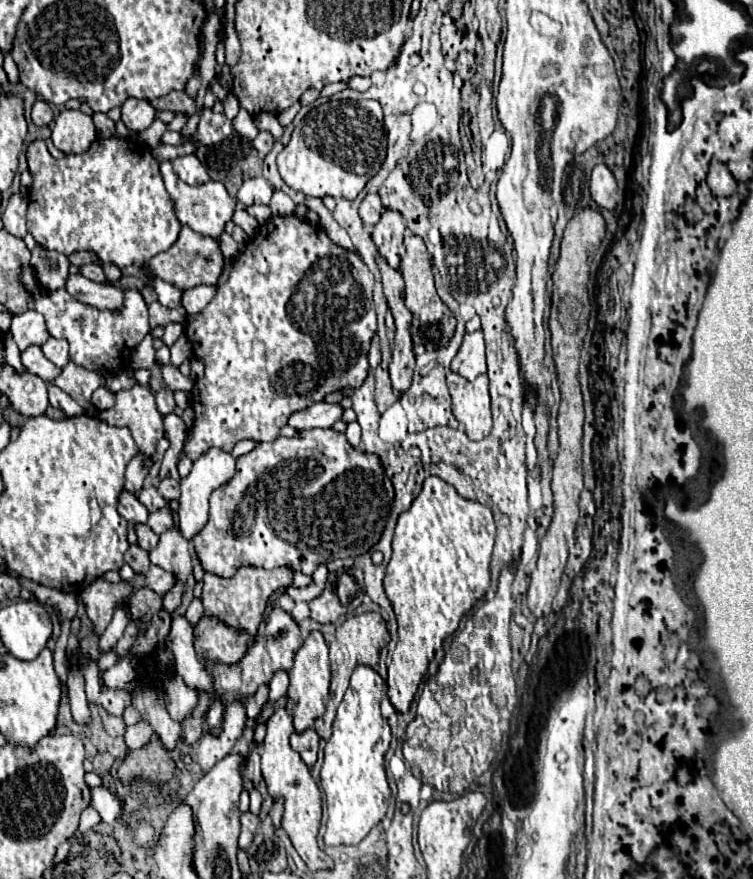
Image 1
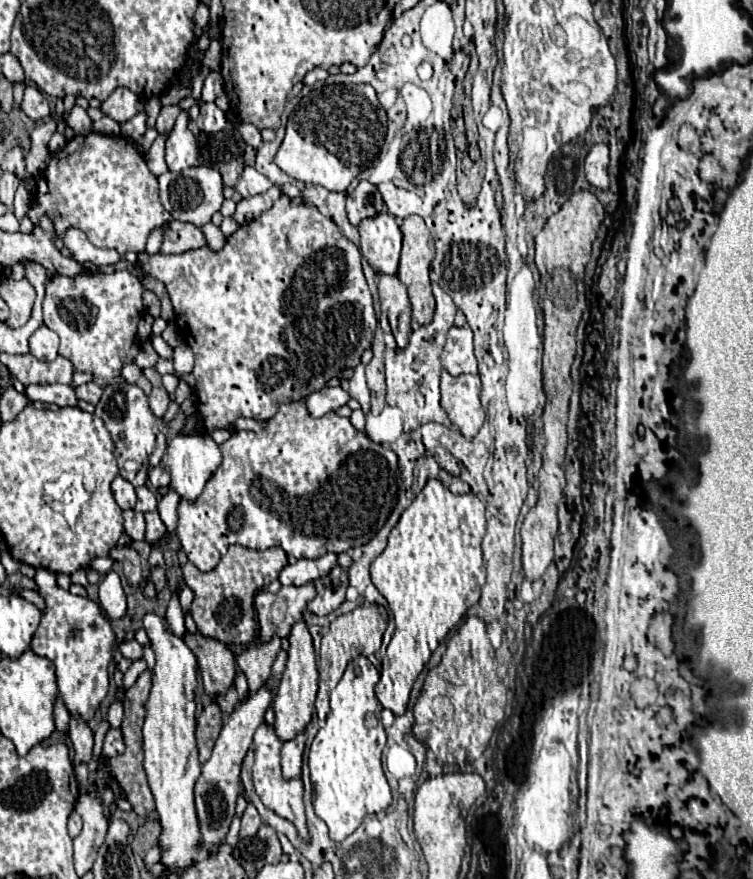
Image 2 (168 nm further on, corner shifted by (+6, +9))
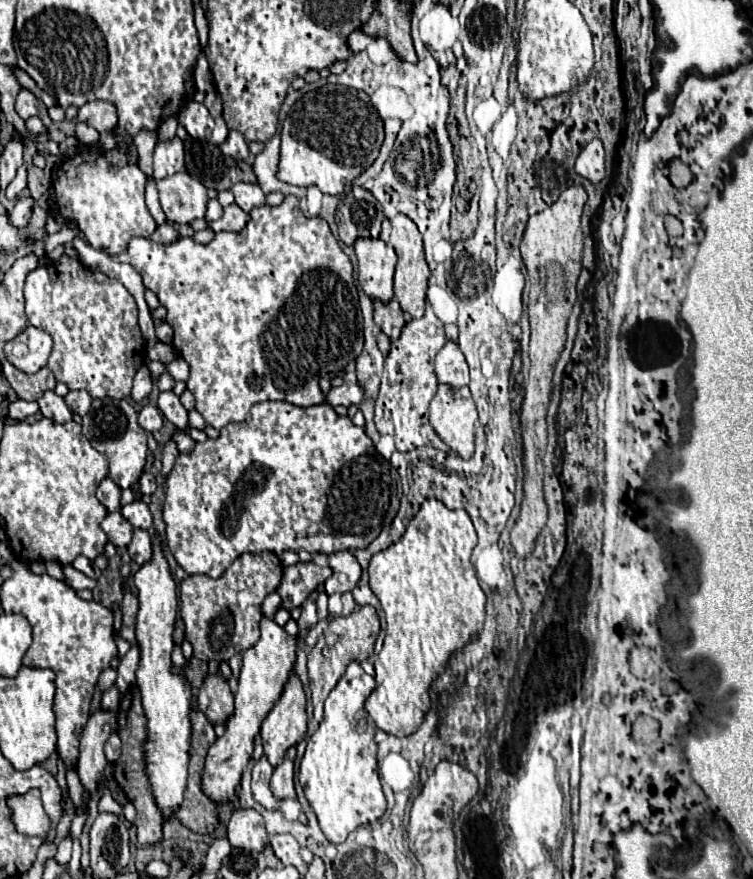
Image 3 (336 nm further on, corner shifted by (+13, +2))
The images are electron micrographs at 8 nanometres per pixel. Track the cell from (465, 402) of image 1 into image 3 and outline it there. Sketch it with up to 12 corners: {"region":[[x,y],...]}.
{"region":[[439,385],[431,425],[461,459],[473,455],[469,387]]}

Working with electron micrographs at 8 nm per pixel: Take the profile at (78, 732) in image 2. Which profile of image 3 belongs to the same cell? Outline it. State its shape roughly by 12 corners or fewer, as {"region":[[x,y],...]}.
{"region":[[75,769],[67,773],[69,799],[75,811],[85,807],[83,783]]}

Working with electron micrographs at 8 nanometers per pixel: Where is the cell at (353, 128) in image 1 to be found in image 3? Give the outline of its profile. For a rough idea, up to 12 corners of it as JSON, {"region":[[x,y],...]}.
{"region":[[307,91],[281,131],[277,177],[339,195],[379,155],[369,95]]}

